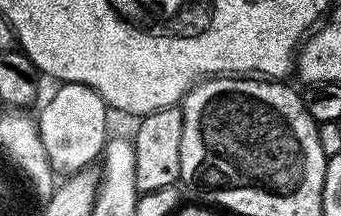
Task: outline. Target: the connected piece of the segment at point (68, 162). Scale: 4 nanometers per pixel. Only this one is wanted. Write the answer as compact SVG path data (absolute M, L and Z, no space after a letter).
M63 83L38 115L38 131L55 175L81 173L102 150L106 142L108 107L94 89L86 85Z

